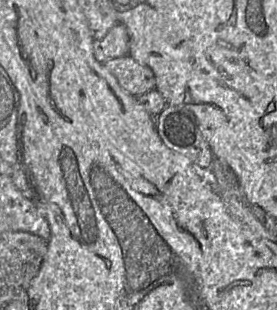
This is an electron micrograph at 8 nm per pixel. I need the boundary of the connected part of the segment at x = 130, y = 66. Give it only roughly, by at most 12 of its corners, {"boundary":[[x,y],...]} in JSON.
{"boundary":[[129,55],[103,65],[138,97],[156,88],[153,71]]}

